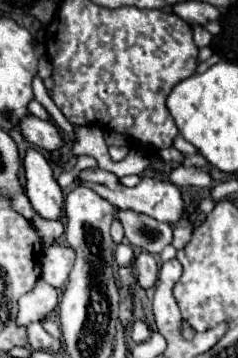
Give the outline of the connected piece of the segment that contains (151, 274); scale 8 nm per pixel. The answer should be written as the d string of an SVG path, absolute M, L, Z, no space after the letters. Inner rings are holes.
M139 253L135 261L135 271L137 271L137 281L143 289L155 287L157 281L157 261L151 253Z

